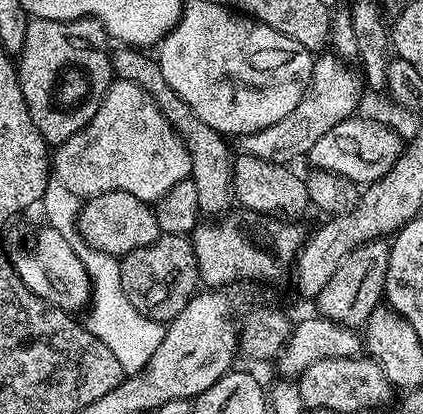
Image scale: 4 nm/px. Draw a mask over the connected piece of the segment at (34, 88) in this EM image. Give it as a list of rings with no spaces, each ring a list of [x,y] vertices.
[[[32,18],[26,30],[25,45],[17,57],[17,70],[21,93],[33,117],[33,125],[49,145],[69,141],[73,133],[85,129],[92,115],[101,105],[105,93],[113,82],[109,36],[99,19],[36,19]]]

